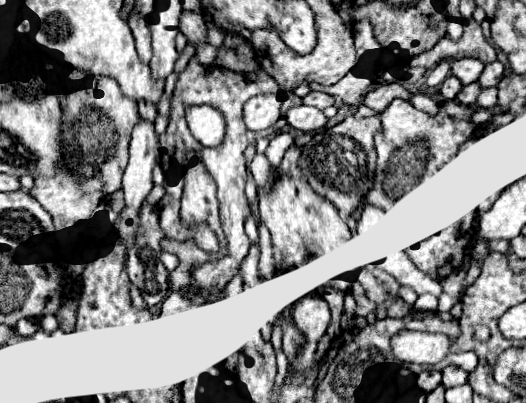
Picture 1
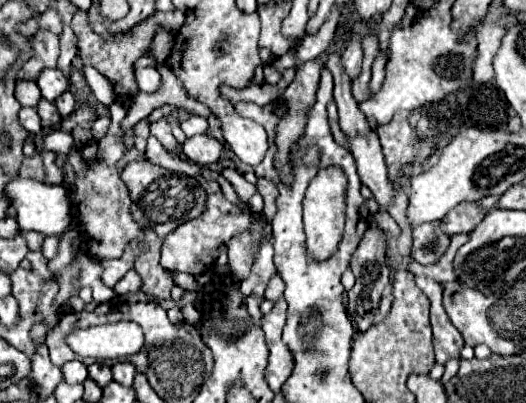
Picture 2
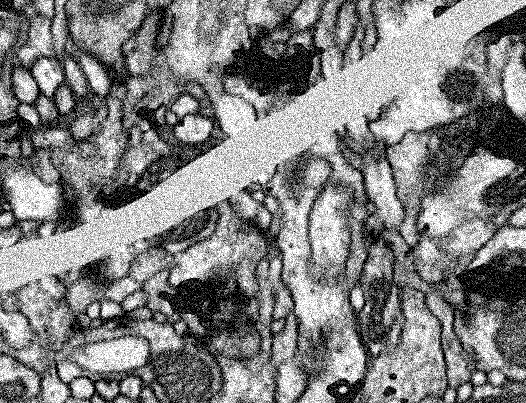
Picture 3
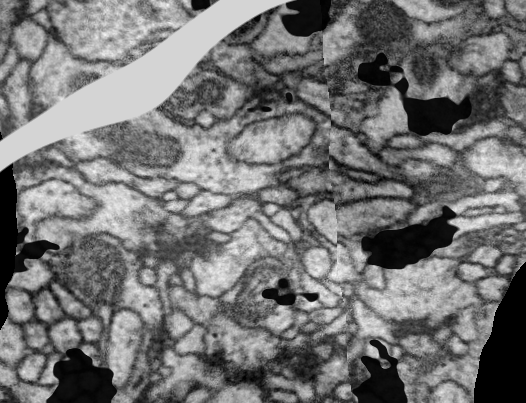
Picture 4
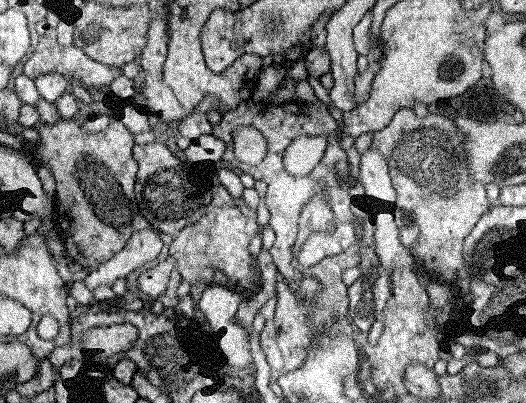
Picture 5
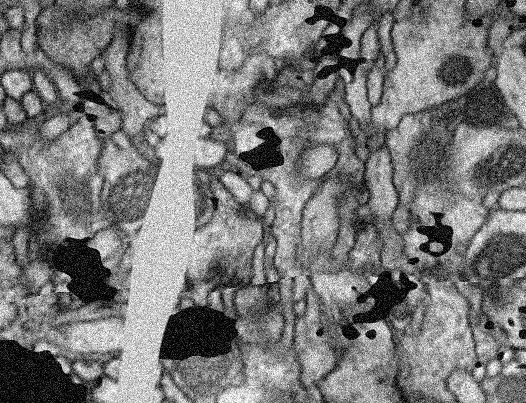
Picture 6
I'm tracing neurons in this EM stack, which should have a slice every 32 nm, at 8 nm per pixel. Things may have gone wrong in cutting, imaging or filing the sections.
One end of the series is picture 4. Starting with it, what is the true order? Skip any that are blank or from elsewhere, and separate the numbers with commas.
4, 2, 3, 6, 1, 5

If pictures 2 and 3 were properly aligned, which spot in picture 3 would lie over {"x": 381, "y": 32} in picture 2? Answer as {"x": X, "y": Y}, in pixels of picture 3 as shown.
{"x": 370, "y": 10}

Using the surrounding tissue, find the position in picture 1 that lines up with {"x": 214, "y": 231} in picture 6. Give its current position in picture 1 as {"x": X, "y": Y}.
{"x": 310, "y": 203}

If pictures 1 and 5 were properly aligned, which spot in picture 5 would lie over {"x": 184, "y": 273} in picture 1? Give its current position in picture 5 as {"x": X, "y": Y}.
{"x": 334, "y": 289}

